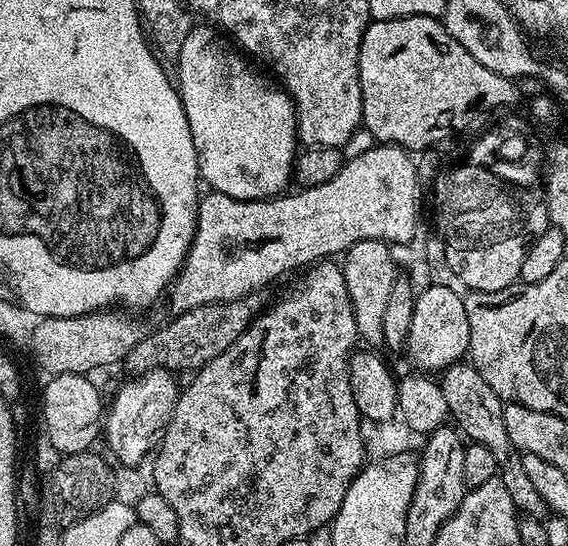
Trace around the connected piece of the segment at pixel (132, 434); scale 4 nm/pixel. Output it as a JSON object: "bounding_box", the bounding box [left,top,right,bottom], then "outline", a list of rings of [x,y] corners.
{"bounding_box":[105,368,181,465],"outline":[[[163,368],[128,381],[128,384],[120,383],[118,391],[110,397],[105,412],[105,440],[107,436],[107,444],[120,465],[139,465],[152,455],[153,449],[162,440],[173,418],[181,388],[176,377]]]}

